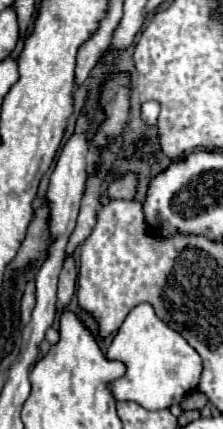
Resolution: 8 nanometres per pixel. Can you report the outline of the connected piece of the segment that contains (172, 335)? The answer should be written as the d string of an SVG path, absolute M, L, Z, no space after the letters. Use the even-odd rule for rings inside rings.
M139 304L131 310L107 350L107 360L119 360L127 368L121 378L109 384L113 398L133 400L147 410L161 410L171 404L179 404L197 388L203 370L199 354L183 340L181 334L157 318L151 304Z

